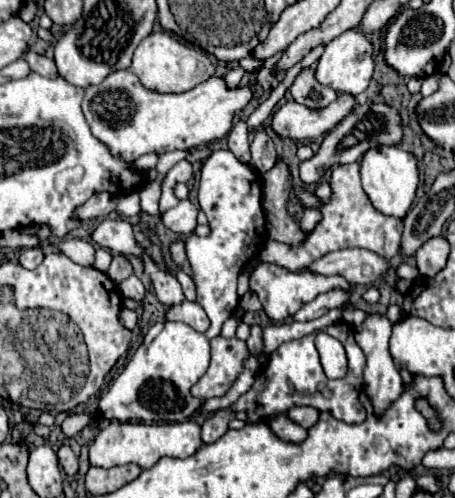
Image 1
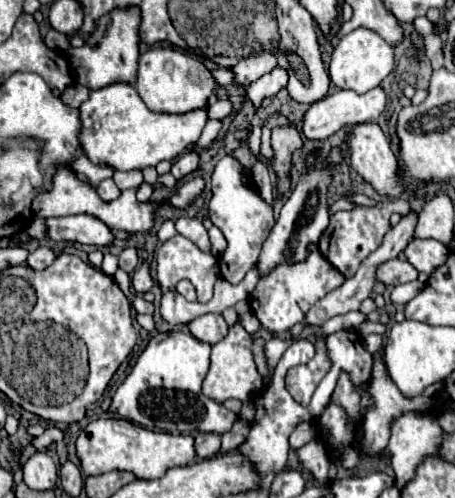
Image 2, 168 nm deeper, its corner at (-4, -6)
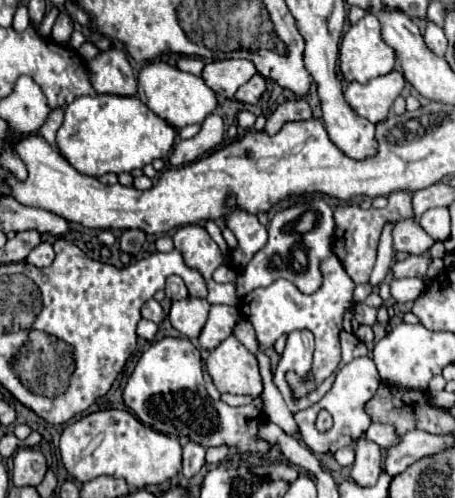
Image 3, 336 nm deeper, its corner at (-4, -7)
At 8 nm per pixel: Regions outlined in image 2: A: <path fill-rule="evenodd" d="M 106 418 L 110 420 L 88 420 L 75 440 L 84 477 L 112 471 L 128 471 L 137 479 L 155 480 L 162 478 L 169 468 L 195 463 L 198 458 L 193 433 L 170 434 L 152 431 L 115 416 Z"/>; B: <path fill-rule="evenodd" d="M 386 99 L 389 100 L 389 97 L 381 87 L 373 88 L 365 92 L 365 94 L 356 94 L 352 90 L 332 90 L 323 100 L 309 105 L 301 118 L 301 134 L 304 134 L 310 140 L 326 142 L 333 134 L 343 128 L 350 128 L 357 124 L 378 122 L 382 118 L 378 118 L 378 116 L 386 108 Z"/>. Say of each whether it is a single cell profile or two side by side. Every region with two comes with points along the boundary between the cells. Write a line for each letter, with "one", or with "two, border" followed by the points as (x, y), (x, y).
A: one
B: one

